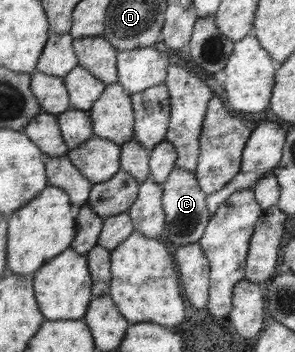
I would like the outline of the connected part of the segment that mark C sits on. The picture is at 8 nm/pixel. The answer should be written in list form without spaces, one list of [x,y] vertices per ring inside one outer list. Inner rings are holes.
[[[176,166],[169,179],[162,185],[164,189],[163,207],[167,216],[164,238],[177,247],[199,242],[212,217],[207,205],[208,194],[199,185],[199,177],[188,169]]]

